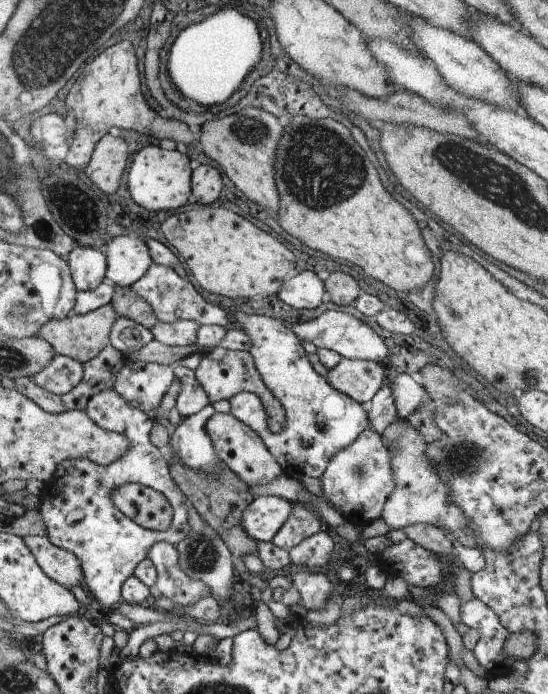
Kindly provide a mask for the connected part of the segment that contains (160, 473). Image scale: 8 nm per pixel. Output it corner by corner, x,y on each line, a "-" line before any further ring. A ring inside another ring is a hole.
113,389
92,396
85,412
105,430
122,432
131,445
120,459
105,466
87,459
65,461
55,471
52,480
45,482
39,495
38,510
48,531
47,539
54,546
73,552
81,562
83,579
90,597
97,603
96,609
102,606
114,610
120,602
120,588
133,576
139,563
147,558
151,547
161,541
178,545
190,533
190,526
186,522
186,508
182,506
184,494
174,486
176,482
168,474
166,460
150,442
150,428
155,424
152,416
126,403
-
128,483
152,488
170,502
174,518
166,531
139,526
114,506
110,492

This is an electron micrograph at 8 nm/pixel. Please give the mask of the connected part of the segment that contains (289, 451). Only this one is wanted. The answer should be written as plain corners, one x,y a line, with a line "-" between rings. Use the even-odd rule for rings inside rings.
240,311
233,316
233,322
250,338
252,347
249,354
253,357
264,387
281,405
285,422
282,430
271,432
263,401
247,391
229,399
230,413
260,436
267,450
282,466
284,474
322,477
332,458
352,445
369,428
369,418
366,418
362,404
335,390
316,374
300,340
289,330
290,324
261,315
249,316

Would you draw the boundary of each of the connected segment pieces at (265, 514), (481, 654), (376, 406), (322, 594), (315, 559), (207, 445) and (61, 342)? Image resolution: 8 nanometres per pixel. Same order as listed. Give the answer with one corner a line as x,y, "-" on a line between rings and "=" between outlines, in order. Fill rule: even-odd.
260,496
243,513
242,527
253,539
272,541
291,517
292,504
276,496
=
490,614
490,618
486,620
482,618
478,622
480,622
480,635
472,652
480,666
486,671
484,678
526,673
527,660
520,659
515,663
507,661
504,646
510,632
500,623
499,618
=
389,377
385,381
382,389
368,403
370,422
374,431
382,436
386,428
398,418
398,412
395,406
395,399
389,383
=
292,572
289,578
308,611
322,611
334,591
326,572
=
322,532
314,534
312,537
300,542
295,549
289,551
291,562
298,566
308,566
312,568
326,567
331,560
334,550
332,532
=
209,403
197,414
184,417
183,422
170,435
167,447
177,455
180,463
204,475
214,475
221,468
222,462
205,428
214,414
215,410
=
113,305
101,307
86,315
71,312
67,318
52,320
42,326
36,337
46,340
56,355
65,355
77,362
86,363
96,359
106,346
111,345
110,334
118,317
122,316
116,313

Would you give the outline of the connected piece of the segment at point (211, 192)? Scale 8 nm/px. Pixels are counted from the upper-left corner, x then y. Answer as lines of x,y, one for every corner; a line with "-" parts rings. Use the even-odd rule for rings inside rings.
202,164
192,174
192,195
194,201
200,205
211,205
220,198
222,192
222,178
218,170
209,164

